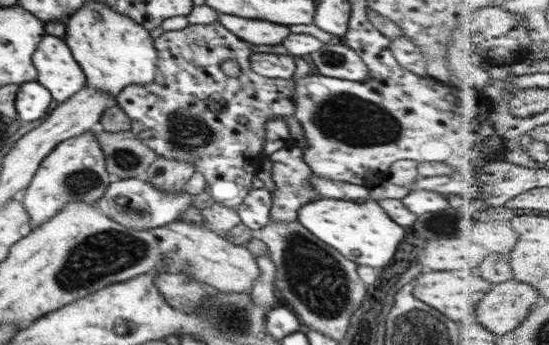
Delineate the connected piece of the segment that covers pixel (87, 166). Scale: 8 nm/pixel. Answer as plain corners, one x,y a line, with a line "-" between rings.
92,130
57,144
41,162
20,198
29,213
32,229
37,229
71,201
97,202
110,183
111,175
106,170
104,153

